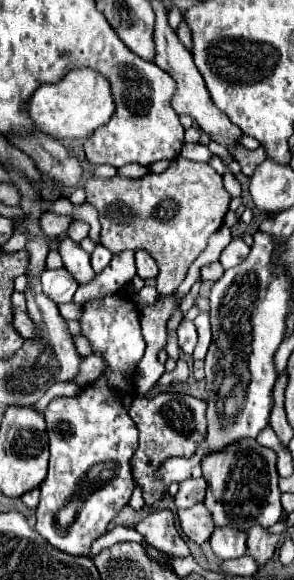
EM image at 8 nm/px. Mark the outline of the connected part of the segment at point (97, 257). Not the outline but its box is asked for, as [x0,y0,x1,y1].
[90,245,112,273]

